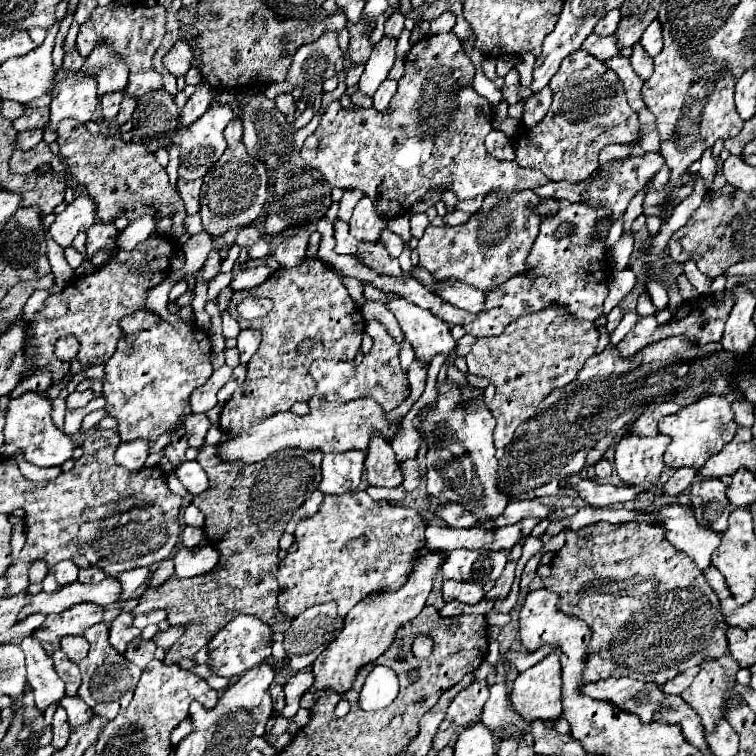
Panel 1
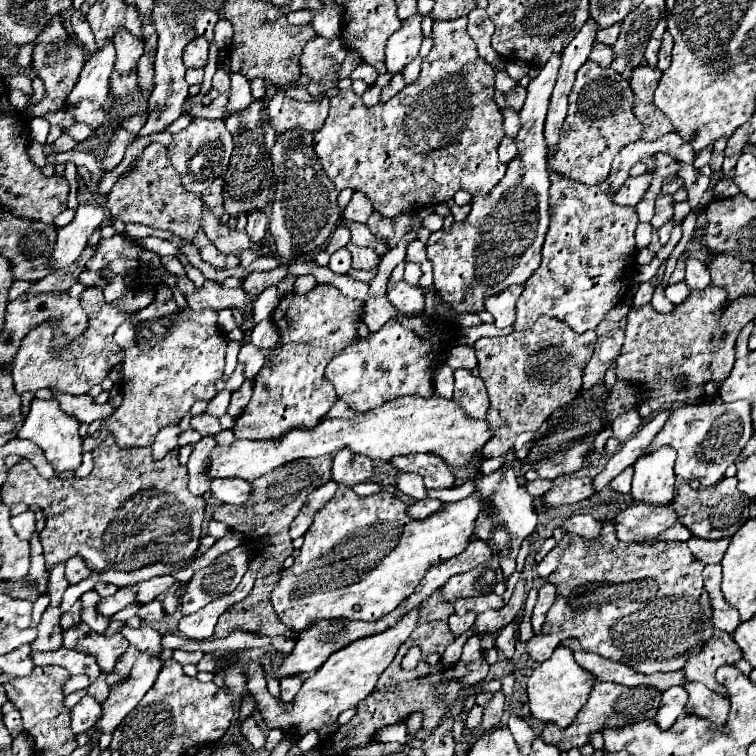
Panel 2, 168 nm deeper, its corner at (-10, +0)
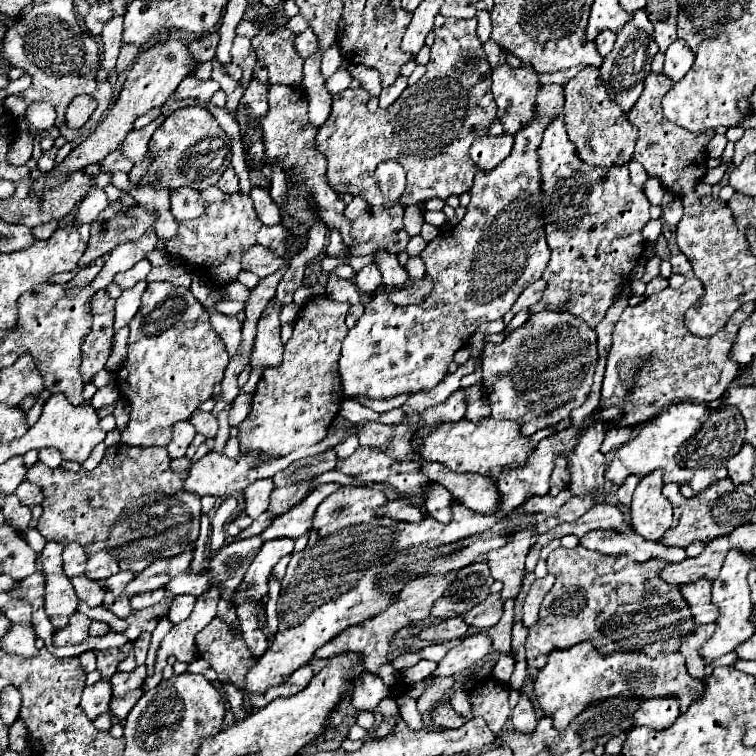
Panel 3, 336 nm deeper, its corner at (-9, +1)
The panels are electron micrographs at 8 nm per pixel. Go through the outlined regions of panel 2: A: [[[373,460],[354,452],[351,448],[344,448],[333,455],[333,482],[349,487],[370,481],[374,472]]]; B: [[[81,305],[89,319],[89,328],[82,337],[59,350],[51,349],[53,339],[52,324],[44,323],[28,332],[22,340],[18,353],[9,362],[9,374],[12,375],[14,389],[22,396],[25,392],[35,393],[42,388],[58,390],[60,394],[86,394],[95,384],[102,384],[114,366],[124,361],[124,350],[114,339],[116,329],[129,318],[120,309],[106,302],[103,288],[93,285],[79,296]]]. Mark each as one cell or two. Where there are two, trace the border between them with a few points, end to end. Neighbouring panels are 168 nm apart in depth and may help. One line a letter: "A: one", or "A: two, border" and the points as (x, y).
A: one
B: one

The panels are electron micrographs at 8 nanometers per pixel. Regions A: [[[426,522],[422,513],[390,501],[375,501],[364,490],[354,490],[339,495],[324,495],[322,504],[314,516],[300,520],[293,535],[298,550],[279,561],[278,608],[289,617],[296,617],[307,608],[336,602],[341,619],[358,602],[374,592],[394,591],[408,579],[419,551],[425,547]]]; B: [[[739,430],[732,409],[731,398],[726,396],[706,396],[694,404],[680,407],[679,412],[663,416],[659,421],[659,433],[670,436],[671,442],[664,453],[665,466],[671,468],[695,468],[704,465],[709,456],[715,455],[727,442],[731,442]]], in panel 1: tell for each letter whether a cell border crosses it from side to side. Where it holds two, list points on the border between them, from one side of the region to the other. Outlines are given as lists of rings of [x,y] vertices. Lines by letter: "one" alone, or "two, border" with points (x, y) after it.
A: one
B: one

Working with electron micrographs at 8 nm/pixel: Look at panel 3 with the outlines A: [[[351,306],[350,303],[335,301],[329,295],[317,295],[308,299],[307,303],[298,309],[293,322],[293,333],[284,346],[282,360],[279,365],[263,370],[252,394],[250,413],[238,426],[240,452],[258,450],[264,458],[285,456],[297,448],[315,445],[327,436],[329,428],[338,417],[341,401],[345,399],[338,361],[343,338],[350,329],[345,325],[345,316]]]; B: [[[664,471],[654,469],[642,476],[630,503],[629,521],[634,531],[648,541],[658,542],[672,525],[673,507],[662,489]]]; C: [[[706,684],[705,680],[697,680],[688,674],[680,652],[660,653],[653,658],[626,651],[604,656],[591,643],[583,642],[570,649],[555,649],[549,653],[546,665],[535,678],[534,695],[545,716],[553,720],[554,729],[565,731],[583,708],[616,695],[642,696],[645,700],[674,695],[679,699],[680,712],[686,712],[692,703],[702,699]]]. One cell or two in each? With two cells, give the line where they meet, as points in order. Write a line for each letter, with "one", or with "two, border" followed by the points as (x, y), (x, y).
A: one
B: one
C: one

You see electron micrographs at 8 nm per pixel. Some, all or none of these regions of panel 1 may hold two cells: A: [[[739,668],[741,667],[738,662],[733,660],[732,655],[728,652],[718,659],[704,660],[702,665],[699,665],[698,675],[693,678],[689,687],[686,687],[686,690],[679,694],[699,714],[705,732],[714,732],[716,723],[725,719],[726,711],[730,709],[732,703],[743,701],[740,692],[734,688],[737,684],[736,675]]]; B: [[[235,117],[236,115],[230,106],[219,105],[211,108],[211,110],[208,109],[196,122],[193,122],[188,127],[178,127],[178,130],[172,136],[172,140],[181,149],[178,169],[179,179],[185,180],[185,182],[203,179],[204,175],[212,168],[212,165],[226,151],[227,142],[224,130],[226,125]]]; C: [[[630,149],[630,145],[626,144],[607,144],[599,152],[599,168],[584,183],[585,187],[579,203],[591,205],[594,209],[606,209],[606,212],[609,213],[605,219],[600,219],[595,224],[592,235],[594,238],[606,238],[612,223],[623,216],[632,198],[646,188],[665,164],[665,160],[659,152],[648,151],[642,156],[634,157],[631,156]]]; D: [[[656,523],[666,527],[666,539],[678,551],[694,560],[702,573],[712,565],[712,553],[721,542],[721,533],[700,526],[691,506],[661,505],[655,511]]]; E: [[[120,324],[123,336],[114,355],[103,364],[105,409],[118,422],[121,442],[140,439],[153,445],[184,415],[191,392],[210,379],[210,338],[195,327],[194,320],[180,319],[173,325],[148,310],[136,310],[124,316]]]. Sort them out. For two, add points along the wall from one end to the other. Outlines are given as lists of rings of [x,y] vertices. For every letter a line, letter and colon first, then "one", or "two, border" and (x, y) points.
A: one
B: one
C: two, border (630, 156), (615, 161), (600, 164)
D: one
E: one

